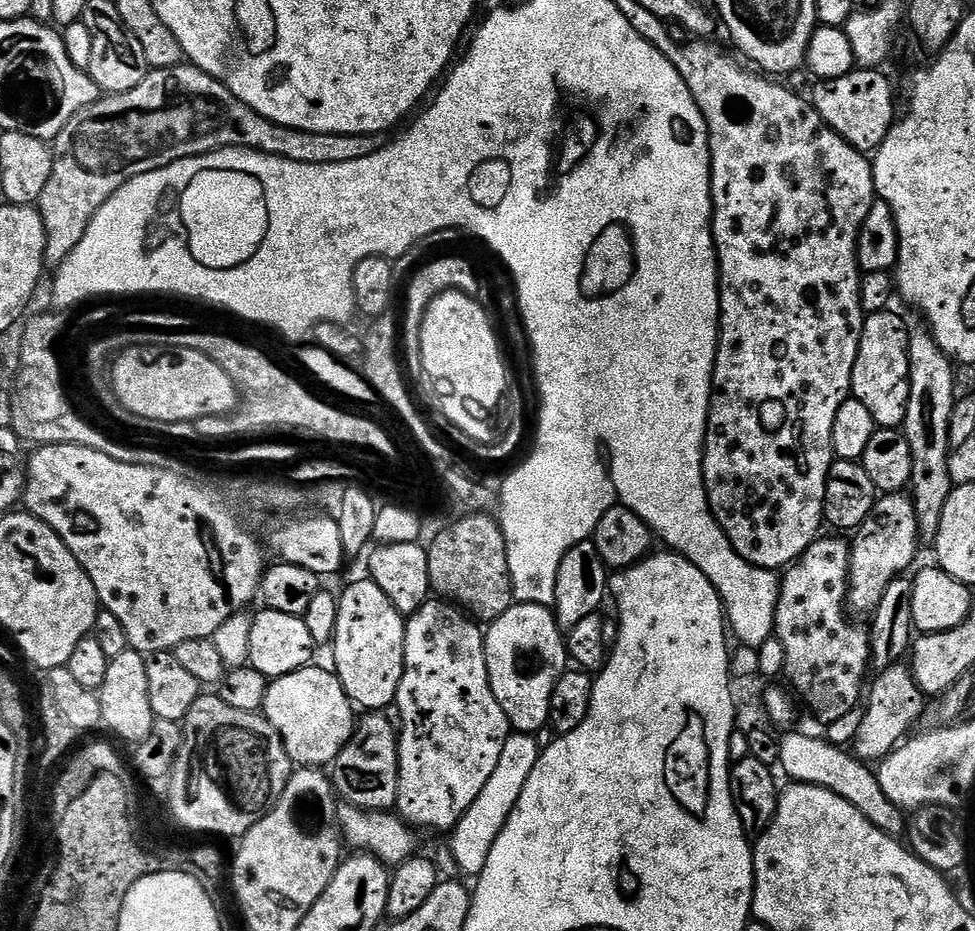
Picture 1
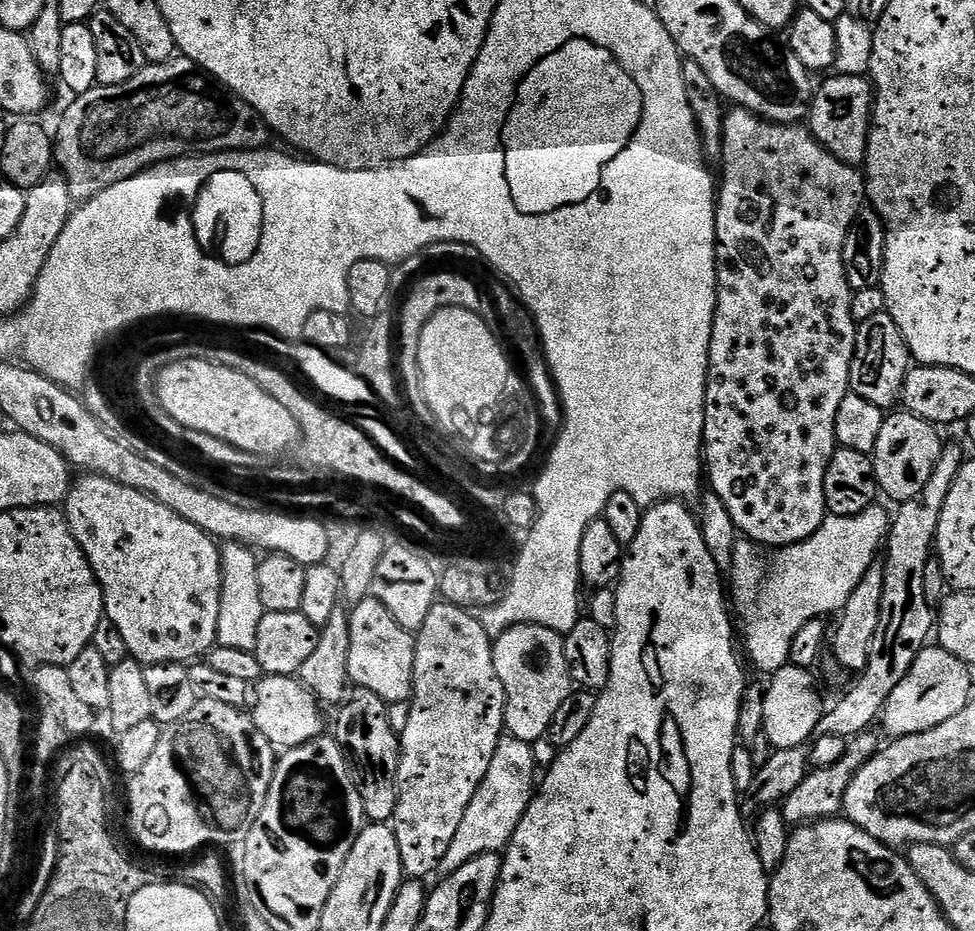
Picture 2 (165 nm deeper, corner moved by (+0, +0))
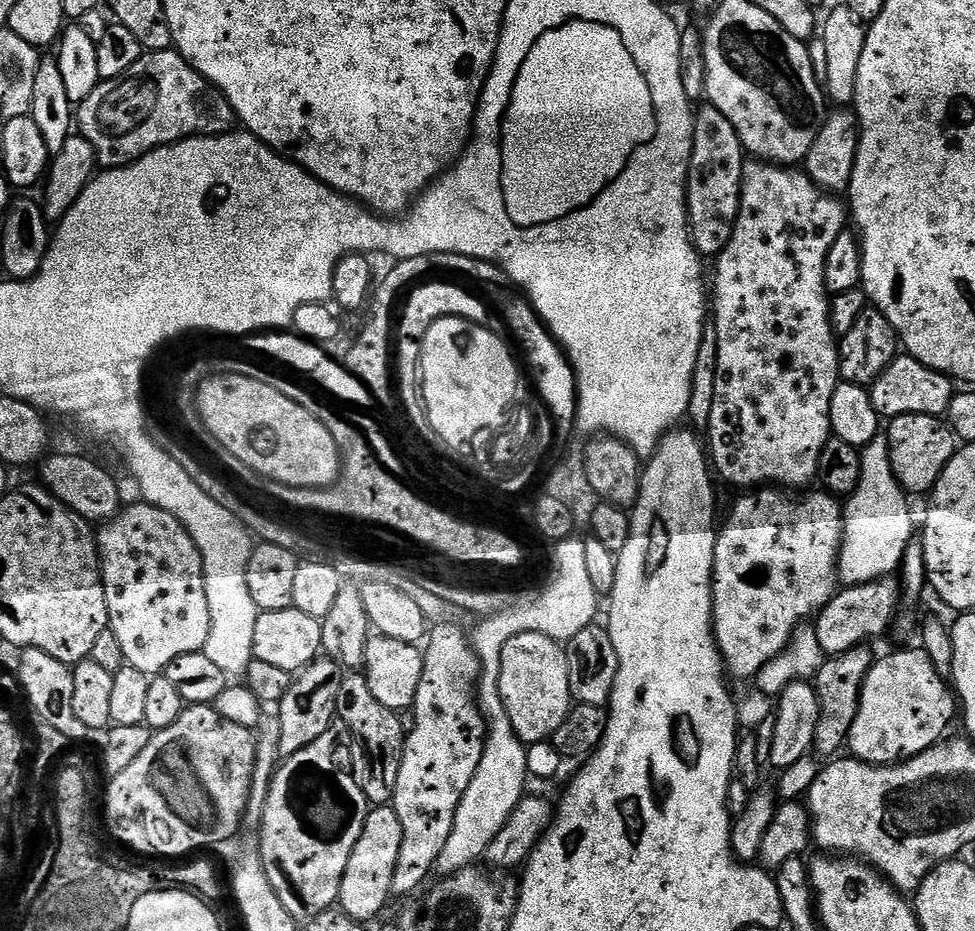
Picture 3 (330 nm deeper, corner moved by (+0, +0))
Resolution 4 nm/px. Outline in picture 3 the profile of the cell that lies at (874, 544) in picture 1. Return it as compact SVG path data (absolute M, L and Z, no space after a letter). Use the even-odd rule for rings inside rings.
M861 646L846 650L837 656L829 656L825 659L824 665L816 671L814 687L820 703L820 717L812 746L821 757L835 757L839 753L836 751L839 748L843 749L848 743L850 726L854 726L854 718L858 714L864 679L868 677L868 671L874 663L874 655L872 656L870 649L871 647Z

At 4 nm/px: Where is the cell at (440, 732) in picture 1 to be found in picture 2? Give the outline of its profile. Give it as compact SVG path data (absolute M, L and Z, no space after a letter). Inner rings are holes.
M437 602L430 614L426 614L426 622L422 622L415 638L416 657L410 697L412 709L399 733L400 765L396 775L394 831L398 838L398 850L402 854L405 877L427 881L428 875L439 869L442 858L446 858L446 850L450 850L450 842L454 842L458 826L462 826L466 806L470 806L470 798L474 798L482 778L486 778L494 750L498 750L500 738L505 735L506 729L504 691L494 670L494 640L479 619L467 608Z

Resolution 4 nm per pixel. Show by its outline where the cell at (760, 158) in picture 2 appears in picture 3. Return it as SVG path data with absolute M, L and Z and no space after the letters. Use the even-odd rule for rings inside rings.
M748 162L744 166L744 177L740 183L740 212L737 214L737 222L734 226L733 236L729 240L729 244L722 249L718 255L716 264L716 321L714 327L717 332L717 380L714 382L714 402L713 410L710 411L709 426L706 431L706 444L710 449L710 464L714 469L715 475L720 476L728 484L740 488L736 490L755 490L761 486L779 486L784 490L804 490L809 487L811 480L817 479L820 470L820 459L822 458L822 450L826 446L826 442L832 436L832 427L830 426L830 398L834 398L834 390L836 385L841 383L840 378L840 350L838 347L838 338L832 332L830 326L830 310L828 309L828 301L830 293L826 286L826 254L830 254L830 246L834 246L834 238L838 238L838 234L846 231L846 204L843 199L837 198L833 193L824 191L810 179L807 172L797 170L792 166L781 166L779 164L770 164L767 162Z

